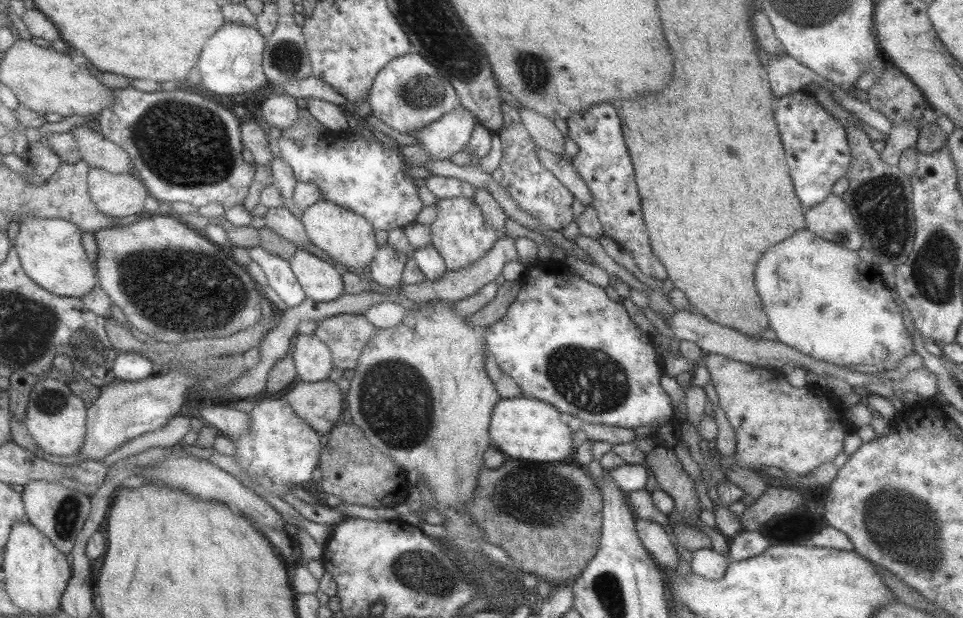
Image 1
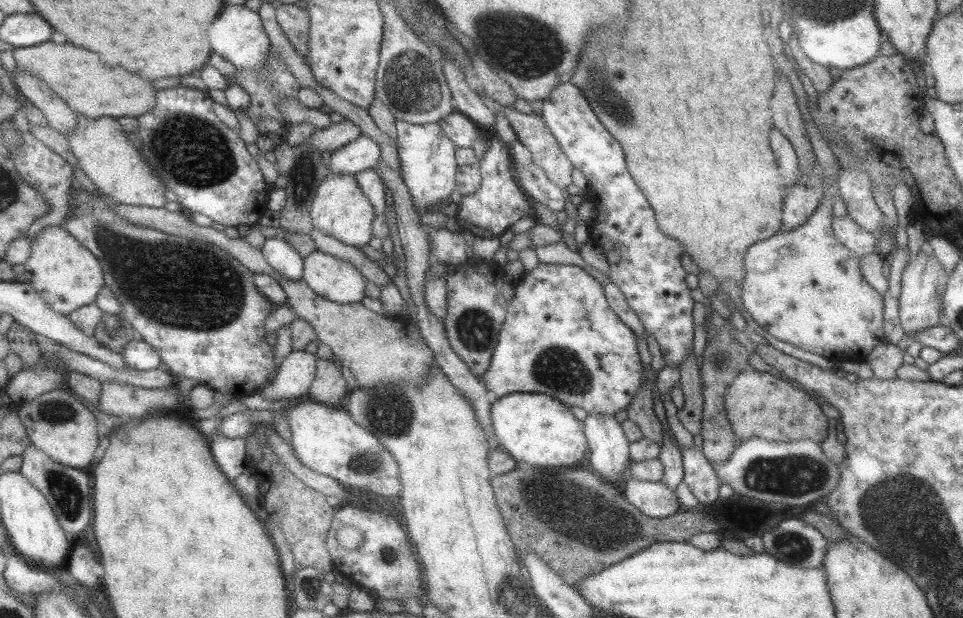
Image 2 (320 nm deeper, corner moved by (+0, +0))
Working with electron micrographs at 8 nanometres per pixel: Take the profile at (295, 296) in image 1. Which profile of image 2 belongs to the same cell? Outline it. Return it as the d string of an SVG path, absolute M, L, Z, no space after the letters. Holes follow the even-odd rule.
M279 236L264 240L260 249L265 262L281 273L287 280L301 280L303 271L303 258L297 254L293 247Z

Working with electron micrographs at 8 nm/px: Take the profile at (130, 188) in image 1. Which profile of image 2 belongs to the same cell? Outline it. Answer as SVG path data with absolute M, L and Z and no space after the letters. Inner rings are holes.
M77 114L75 128L71 129L65 138L71 154L78 160L79 168L95 187L116 202L151 208L165 206L165 186L157 173L146 163L140 150L131 145L127 133L115 120L115 117L110 116L90 119L84 114Z

